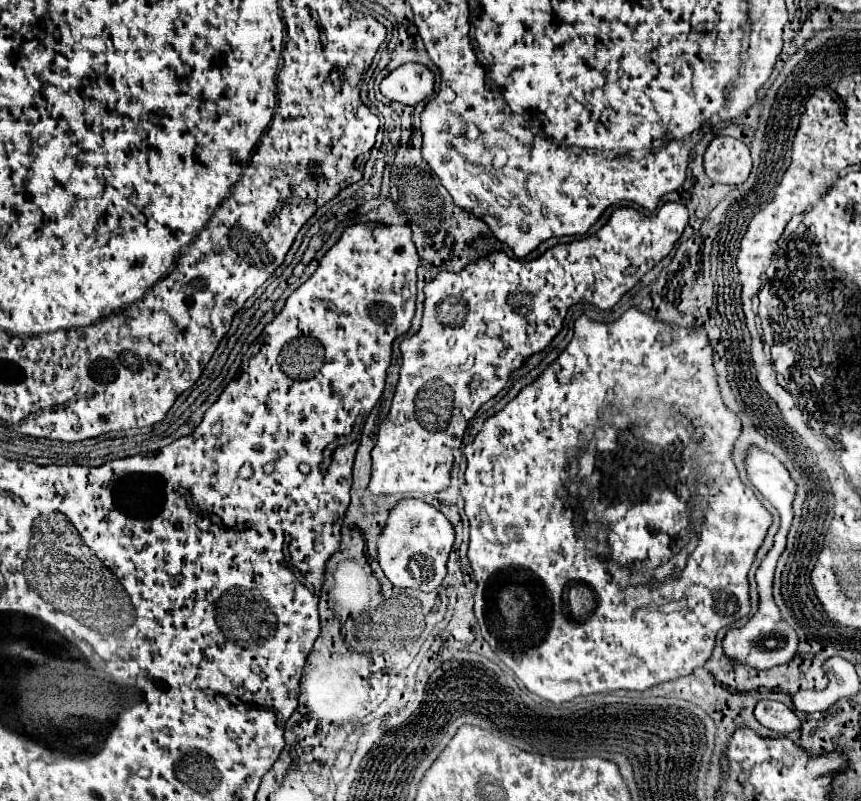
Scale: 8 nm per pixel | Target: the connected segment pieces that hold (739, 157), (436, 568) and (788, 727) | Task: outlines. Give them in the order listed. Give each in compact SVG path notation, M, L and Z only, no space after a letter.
M717 135L709 143L703 163L705 173L713 181L725 185L741 185L751 173L749 147L743 141L725 135Z
M401 499L391 511L385 531L377 541L379 561L385 577L395 587L419 589L427 593L435 591L447 575L447 557L451 553L453 537L453 525L441 511L421 499Z
M759 701L755 707L755 717L763 727L769 727L781 735L787 735L801 725L799 717L789 707L777 701Z

